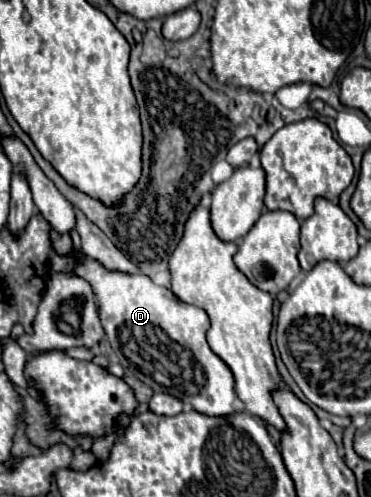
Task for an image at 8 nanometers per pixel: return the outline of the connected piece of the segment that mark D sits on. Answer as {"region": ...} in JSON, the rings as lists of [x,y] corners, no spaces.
{"region":[[[81,256],[81,264],[73,270],[95,286],[99,298],[99,314],[113,352],[119,362],[153,392],[165,392],[191,404],[207,416],[233,414],[233,374],[227,364],[211,352],[205,332],[209,330],[207,314],[191,304],[179,302],[169,288],[157,286],[145,274],[109,272],[99,262]]]}

